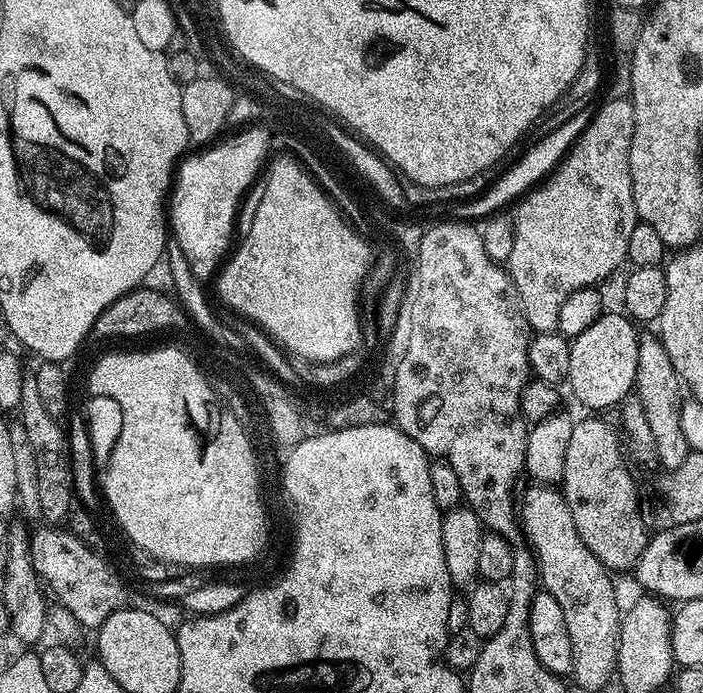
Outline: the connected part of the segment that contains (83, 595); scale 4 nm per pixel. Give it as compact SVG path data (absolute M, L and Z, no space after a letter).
M64 530L48 531L52 532L37 531L32 537L32 559L35 560L39 575L46 583L47 589L50 592L52 590L53 594L60 599L60 604L64 607L63 611L68 613L76 624L77 622L85 624L86 627L92 628L91 630L99 629L100 624L106 622L106 618L110 618L110 614L117 612L125 603L123 591L114 593L116 588L113 584L116 583L116 576L109 573L112 564L107 559L103 560L98 553L91 552L78 537L71 536L68 532L60 532Z

